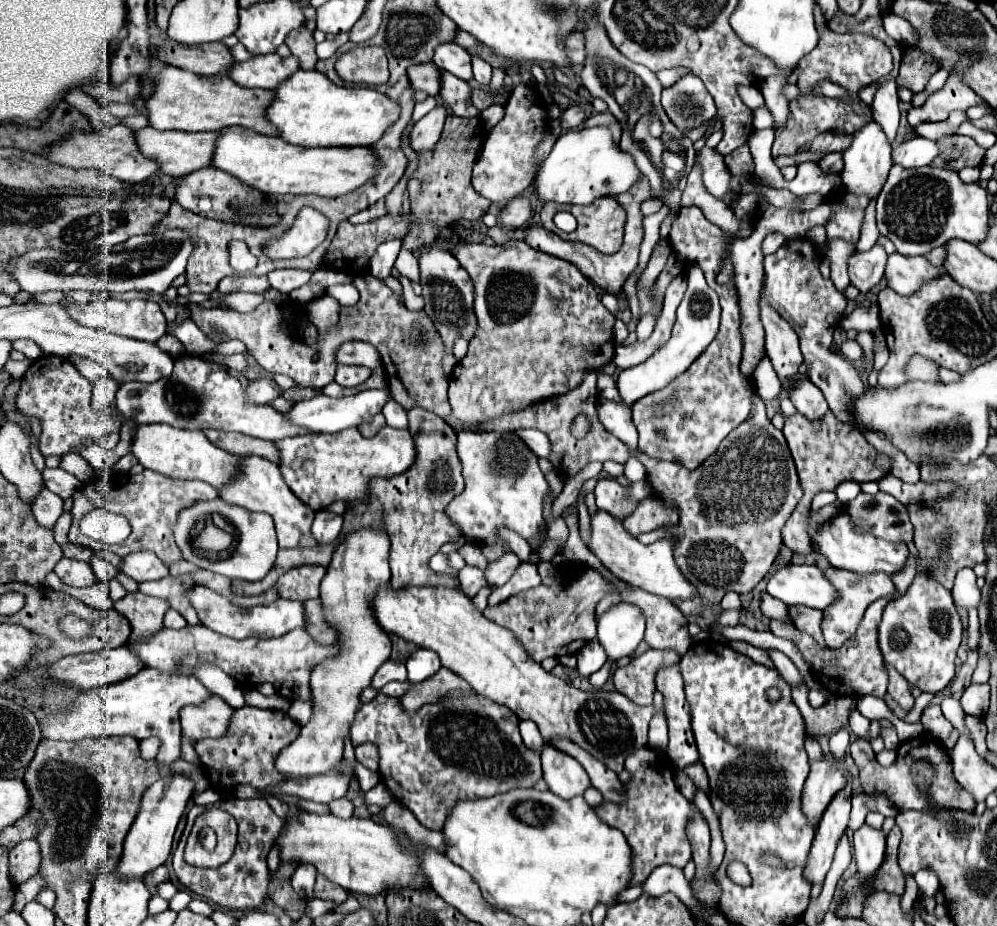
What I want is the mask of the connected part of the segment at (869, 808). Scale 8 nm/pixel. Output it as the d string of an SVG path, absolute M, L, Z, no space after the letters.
M856 793L852 795L852 815L850 815L850 829L856 831L864 825L864 817L868 813L882 813L884 817L896 817L898 809L894 809L892 801L888 797L882 797L882 793Z

